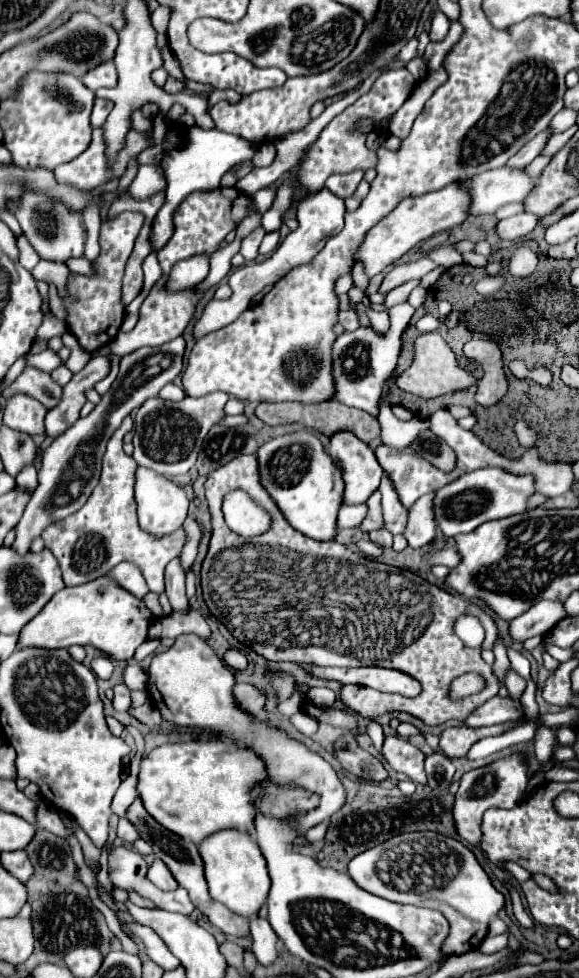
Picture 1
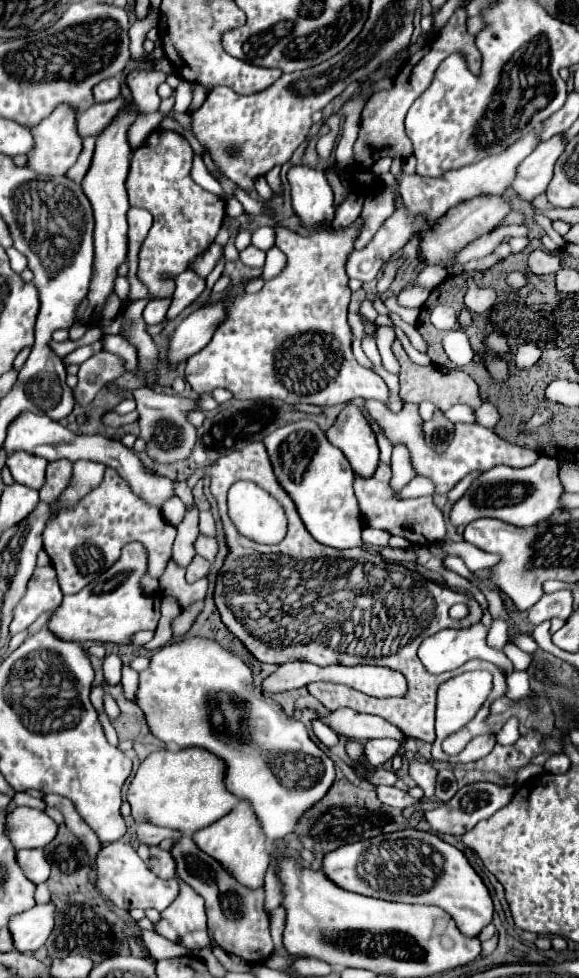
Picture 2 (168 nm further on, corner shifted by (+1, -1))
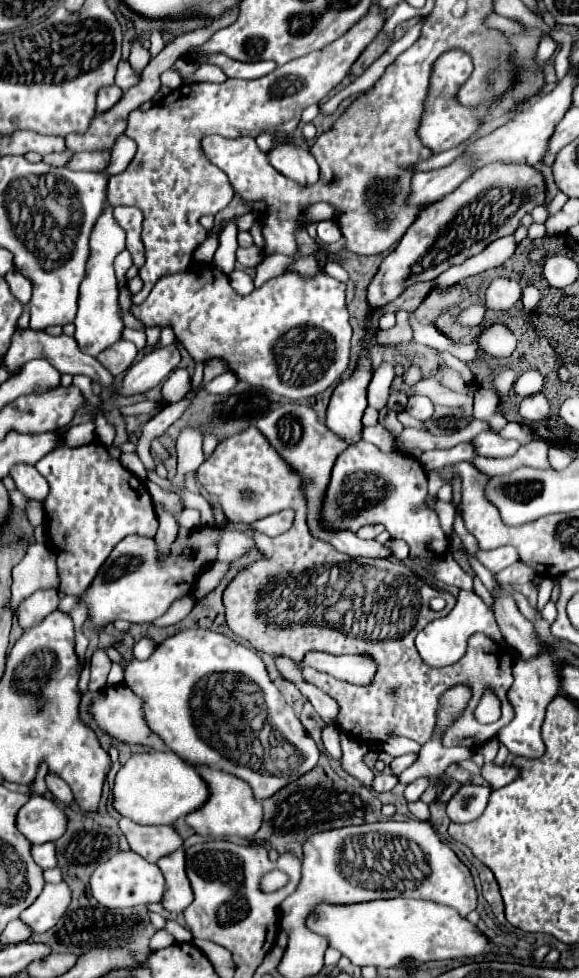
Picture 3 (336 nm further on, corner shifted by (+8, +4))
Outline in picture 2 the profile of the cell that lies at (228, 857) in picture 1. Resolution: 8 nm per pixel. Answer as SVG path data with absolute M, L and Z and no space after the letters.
M240 799L240 803L228 815L224 815L224 819L200 831L194 831L192 841L196 841L196 845L210 857L214 857L216 861L222 861L222 865L228 867L228 871L246 887L250 889L262 887L266 867L270 865L270 853L266 847L266 835L248 801Z

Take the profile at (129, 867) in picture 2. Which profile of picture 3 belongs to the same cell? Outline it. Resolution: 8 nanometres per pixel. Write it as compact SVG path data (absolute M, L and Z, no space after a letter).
M119 850L109 860L101 862L91 876L91 894L105 908L131 908L131 906L151 906L159 904L165 892L165 878L157 864L147 862L133 850Z

